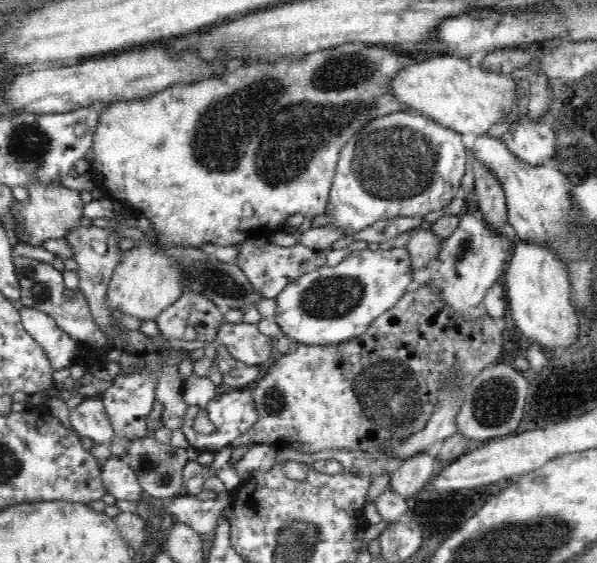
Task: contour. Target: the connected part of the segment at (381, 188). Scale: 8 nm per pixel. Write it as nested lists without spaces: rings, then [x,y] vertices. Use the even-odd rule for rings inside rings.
[[[395,112],[391,115],[386,115],[383,117],[376,117],[371,121],[368,121],[368,124],[364,128],[361,128],[345,145],[341,148],[339,152],[339,161],[336,165],[336,170],[334,173],[334,180],[331,186],[330,198],[328,199],[328,204],[325,210],[327,217],[329,217],[328,225],[333,227],[340,227],[344,231],[344,238],[349,241],[349,244],[352,243],[350,239],[353,235],[357,235],[359,231],[375,225],[377,221],[383,219],[395,219],[397,217],[425,217],[427,213],[431,211],[437,211],[442,209],[451,203],[453,197],[459,189],[459,183],[463,175],[465,175],[465,158],[467,149],[461,140],[461,134],[452,129],[447,129],[446,127],[441,127],[438,123],[431,121],[429,118],[426,118],[424,115],[419,113],[409,113],[409,112]]]

